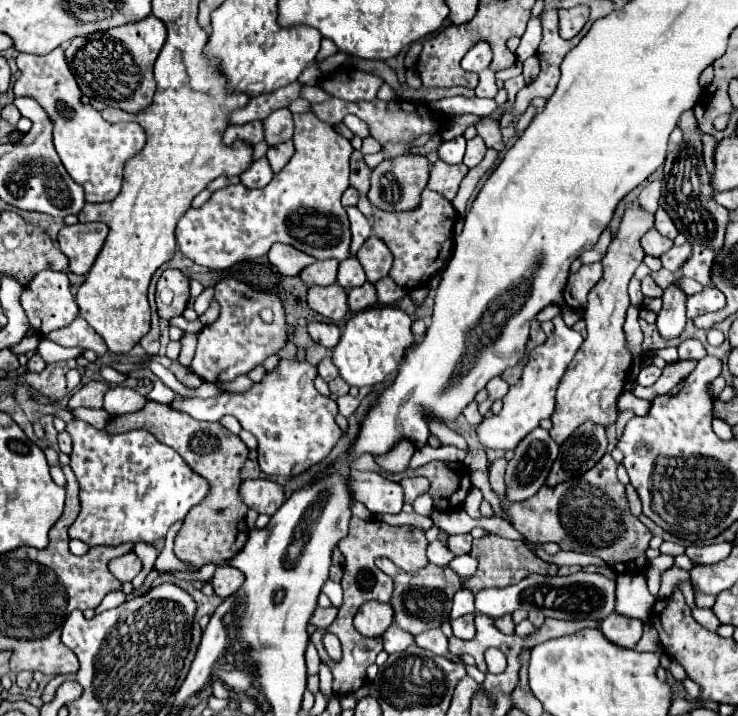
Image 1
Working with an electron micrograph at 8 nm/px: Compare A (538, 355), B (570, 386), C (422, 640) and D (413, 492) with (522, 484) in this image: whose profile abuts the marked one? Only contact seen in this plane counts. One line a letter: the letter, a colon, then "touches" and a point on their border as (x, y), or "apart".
A: touches (525, 436)
B: touches (552, 438)
C: apart
D: apart

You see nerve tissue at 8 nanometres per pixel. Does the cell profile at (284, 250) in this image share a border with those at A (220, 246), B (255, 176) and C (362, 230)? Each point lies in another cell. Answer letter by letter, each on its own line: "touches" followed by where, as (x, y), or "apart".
A: touches (293, 247)
B: apart
C: apart

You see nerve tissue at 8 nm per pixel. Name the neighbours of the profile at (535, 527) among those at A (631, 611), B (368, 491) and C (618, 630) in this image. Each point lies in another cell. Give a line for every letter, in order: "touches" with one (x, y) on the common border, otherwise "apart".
A: touches (631, 573)
B: apart
C: apart

